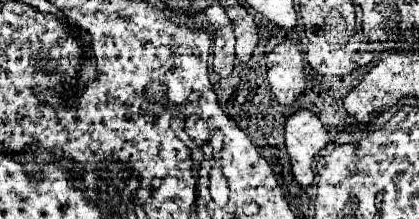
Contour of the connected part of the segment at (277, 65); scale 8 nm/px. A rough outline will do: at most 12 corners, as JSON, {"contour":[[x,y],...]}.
{"contour":[[299,42],[267,56],[267,80],[281,106],[305,88]]}

